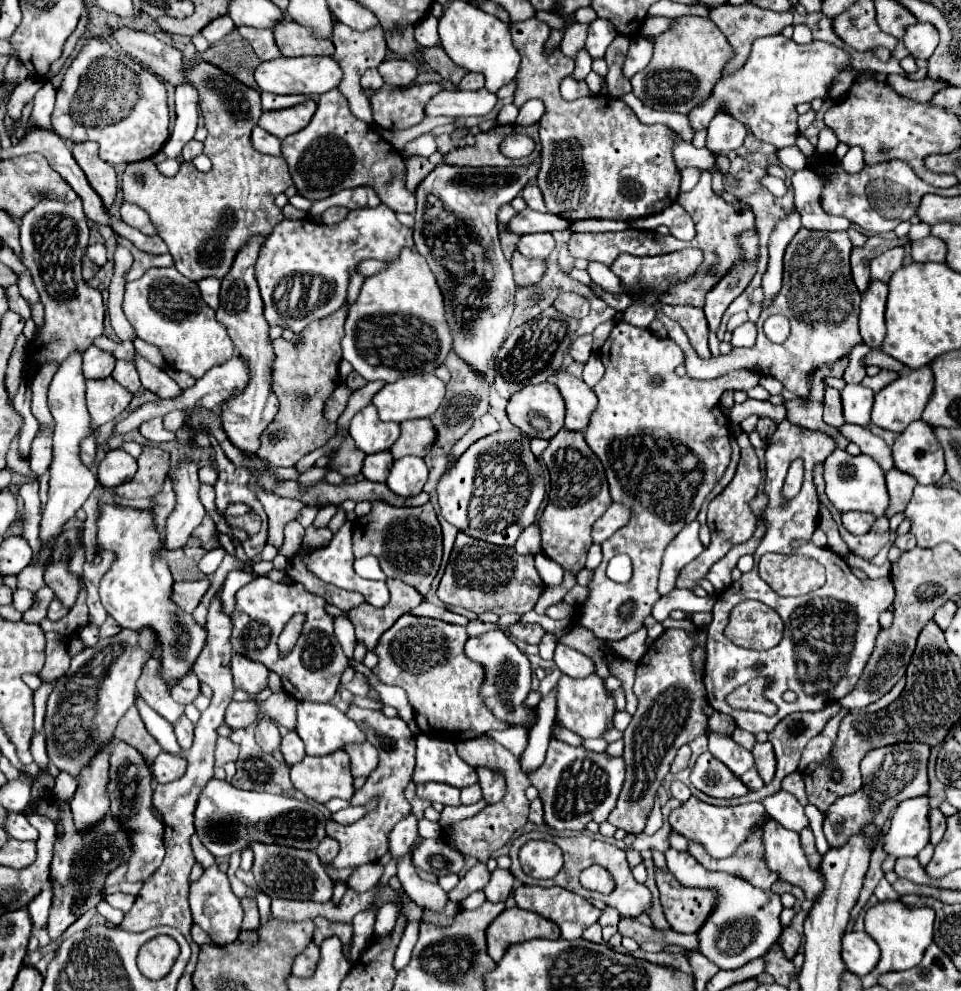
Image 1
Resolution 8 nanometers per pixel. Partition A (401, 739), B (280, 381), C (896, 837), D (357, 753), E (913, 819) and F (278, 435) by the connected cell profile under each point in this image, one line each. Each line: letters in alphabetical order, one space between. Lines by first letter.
A
B F
C E
D

